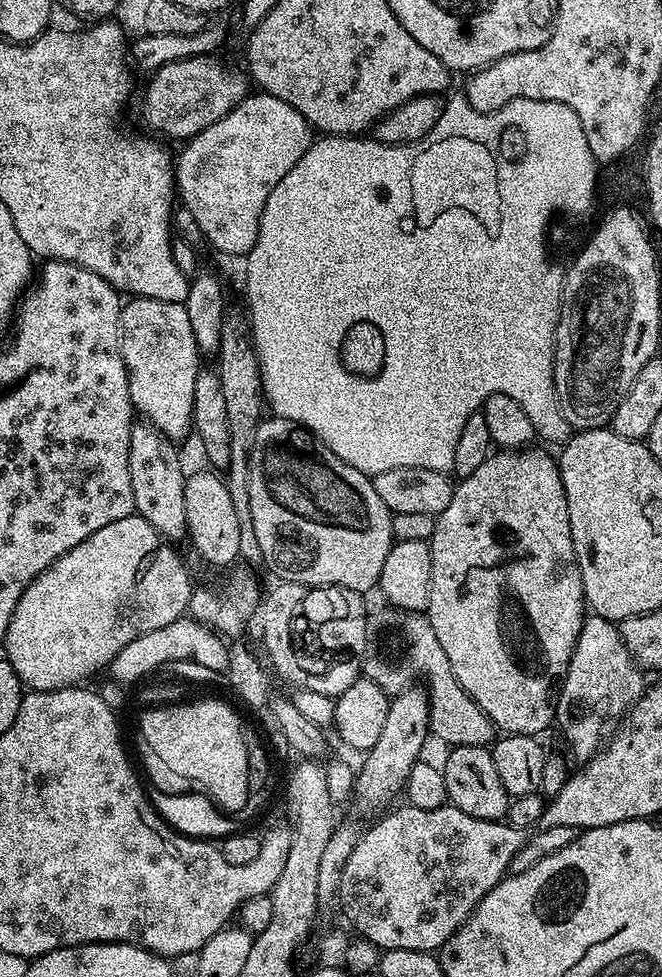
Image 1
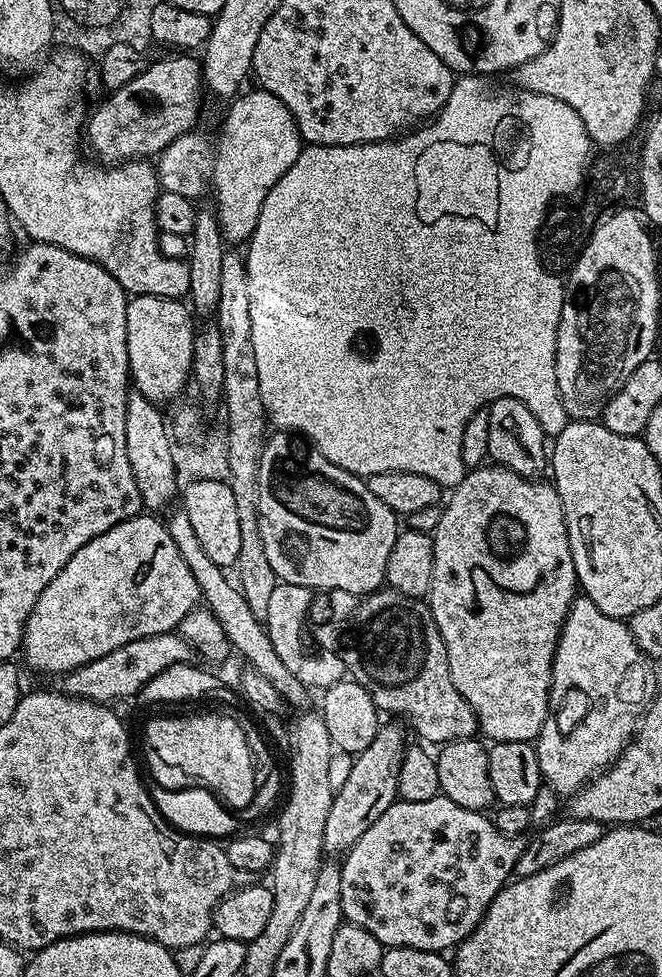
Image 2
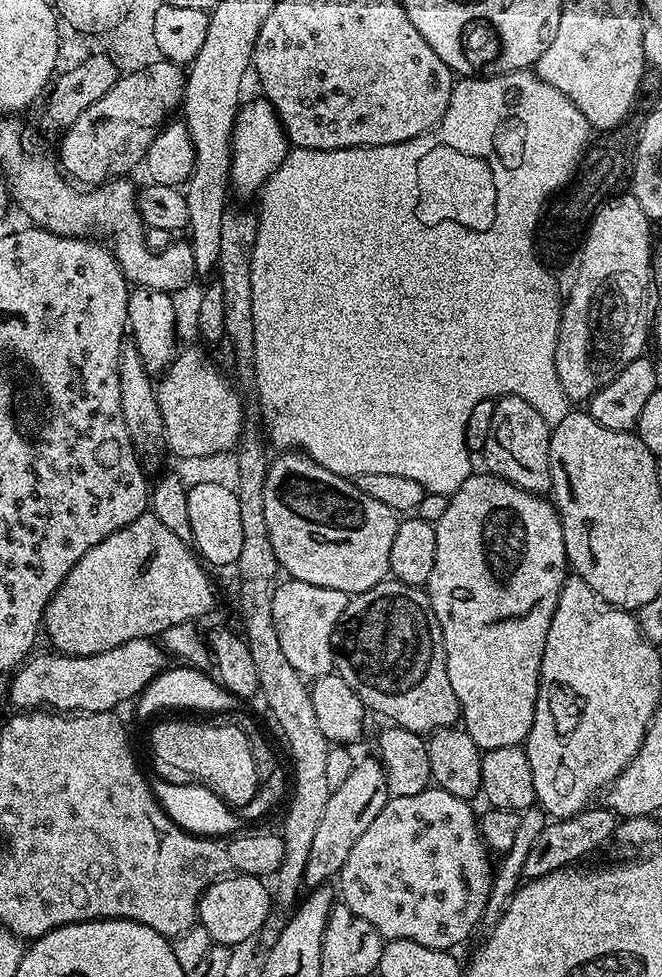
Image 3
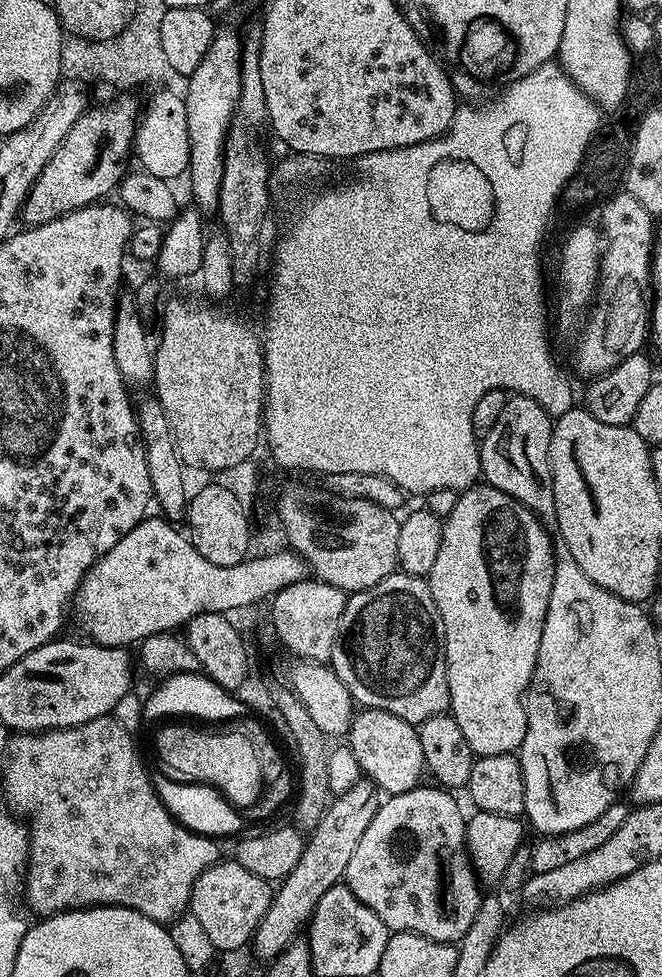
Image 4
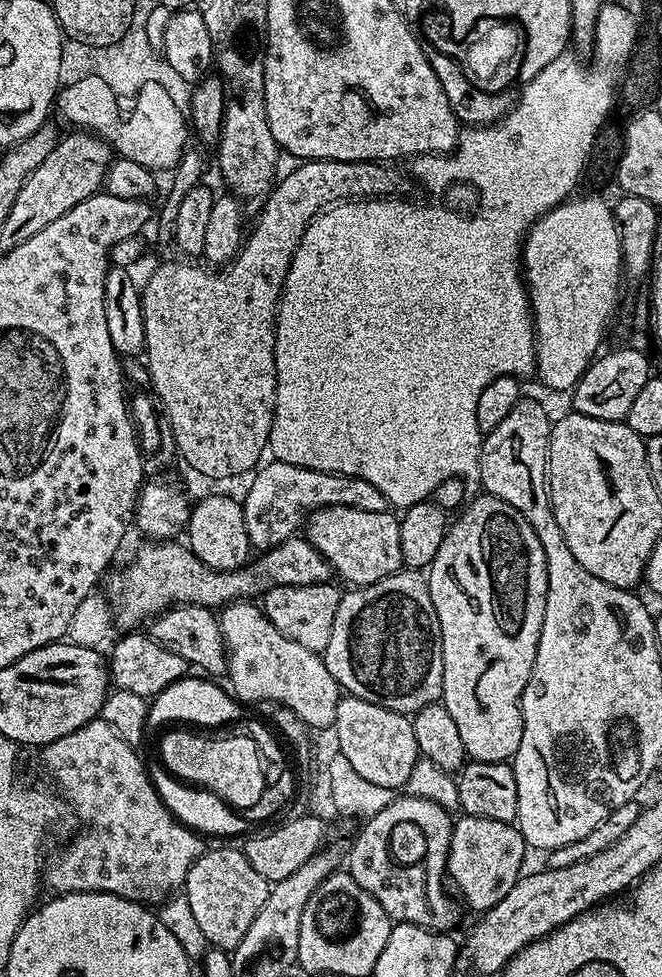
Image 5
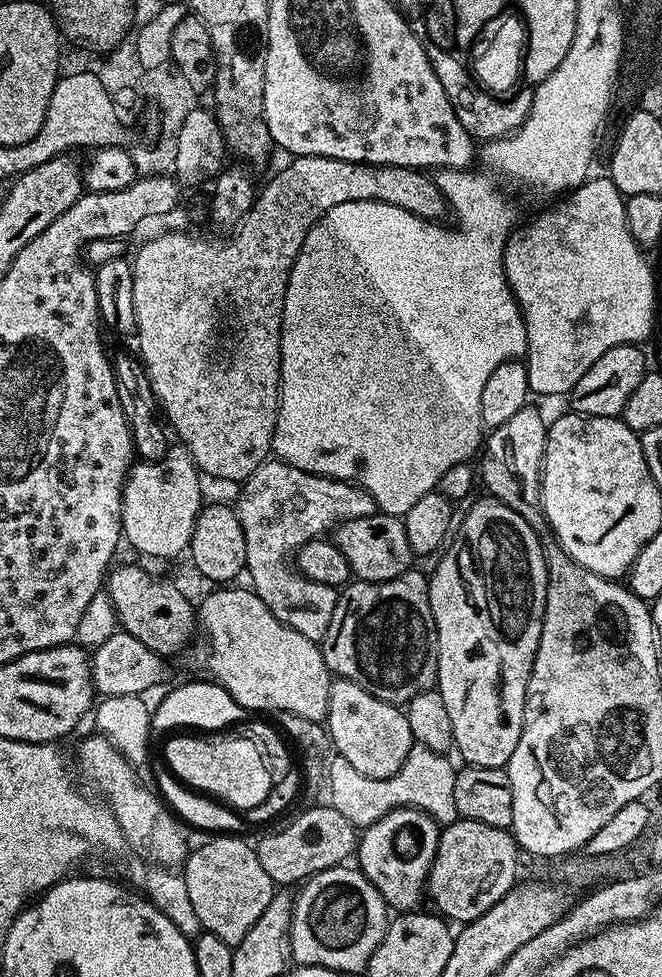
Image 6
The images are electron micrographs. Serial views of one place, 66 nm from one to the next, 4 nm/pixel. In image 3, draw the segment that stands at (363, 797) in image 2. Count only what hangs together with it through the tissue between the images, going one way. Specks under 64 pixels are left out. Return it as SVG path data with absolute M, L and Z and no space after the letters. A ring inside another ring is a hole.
M357 759L342 786L328 793L326 810L322 810L322 819L318 821L318 830L314 832L314 842L310 844L310 854L306 858L303 883L309 889L339 877L346 858L350 858L350 850L354 850L354 842L358 842L370 822L382 814L382 806L386 806L389 798L384 766L379 759Z

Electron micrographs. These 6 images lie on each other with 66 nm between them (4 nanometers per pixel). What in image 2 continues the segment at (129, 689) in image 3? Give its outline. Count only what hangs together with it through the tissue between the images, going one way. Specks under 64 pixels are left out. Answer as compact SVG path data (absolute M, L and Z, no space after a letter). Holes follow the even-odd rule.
M175 631L163 632L157 636L147 636L134 642L126 642L126 646L118 646L118 650L110 650L102 658L94 658L94 662L86 662L86 666L78 666L63 677L63 691L79 700L111 702L116 699L135 697L156 674L161 674L168 666L175 663L189 663L193 659L194 649Z

